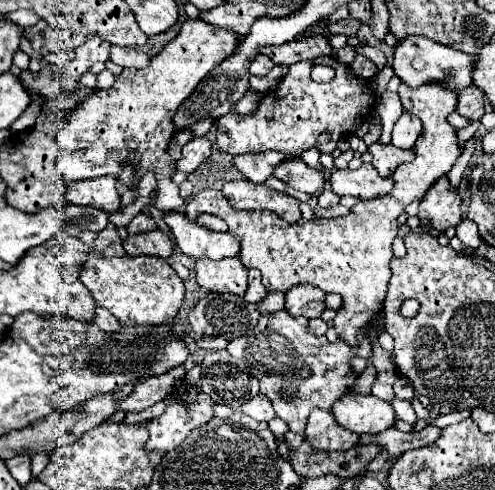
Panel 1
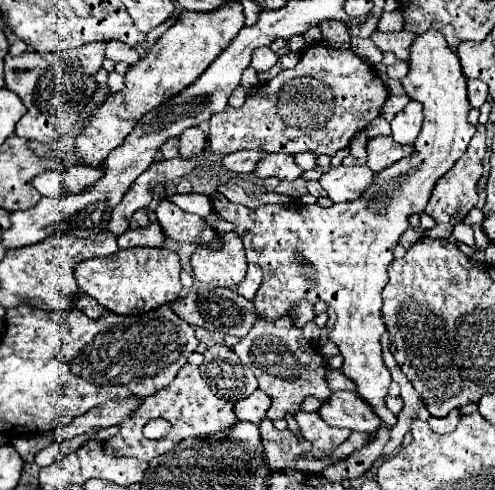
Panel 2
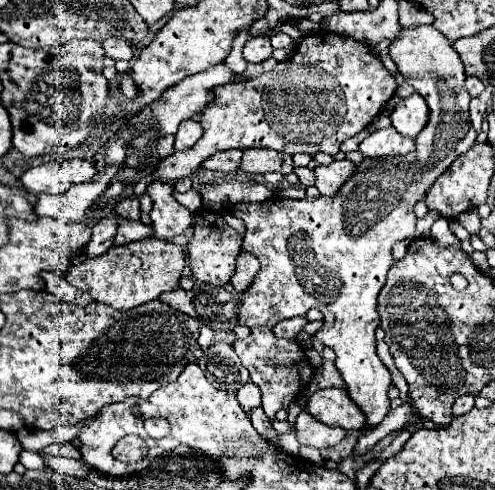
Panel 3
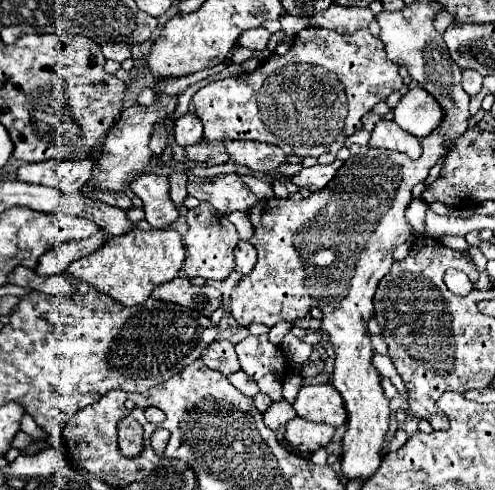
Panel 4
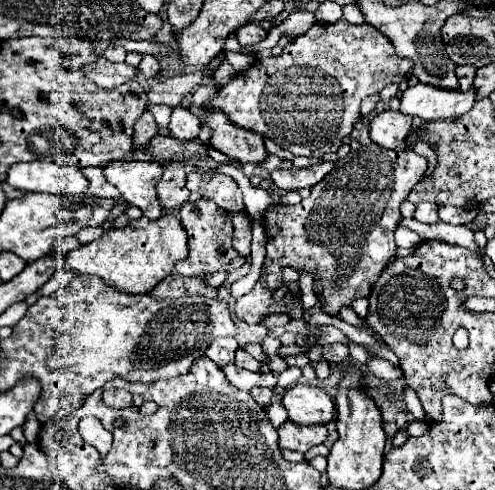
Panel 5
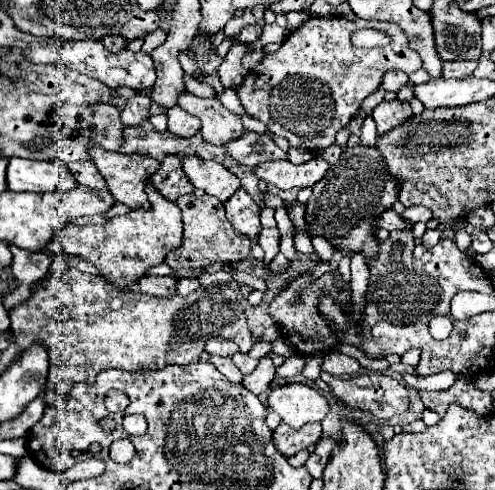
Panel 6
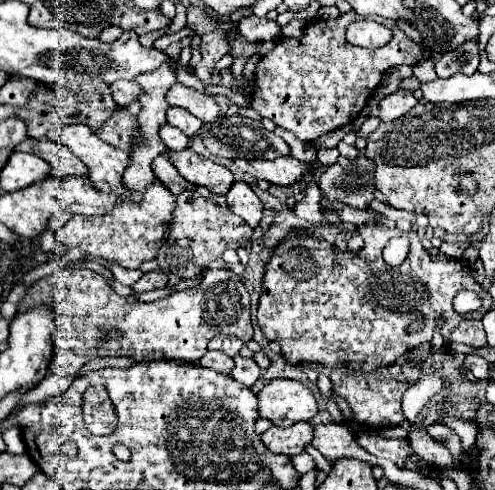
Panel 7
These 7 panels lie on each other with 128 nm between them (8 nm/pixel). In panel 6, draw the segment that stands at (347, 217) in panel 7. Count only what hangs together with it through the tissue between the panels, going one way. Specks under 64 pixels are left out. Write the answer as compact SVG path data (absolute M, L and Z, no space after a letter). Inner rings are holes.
M388 210L388 212L382 212L378 218L376 218L376 226L378 228L384 228L384 230L398 230L398 228L406 228L406 220L402 220L394 210Z

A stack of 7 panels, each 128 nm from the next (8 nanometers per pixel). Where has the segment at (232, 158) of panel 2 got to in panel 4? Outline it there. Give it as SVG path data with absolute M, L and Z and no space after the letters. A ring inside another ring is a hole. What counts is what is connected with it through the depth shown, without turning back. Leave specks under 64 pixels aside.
M192 144L184 148L186 158L194 162L208 162L208 164L224 164L230 160L230 154L224 150L222 144Z

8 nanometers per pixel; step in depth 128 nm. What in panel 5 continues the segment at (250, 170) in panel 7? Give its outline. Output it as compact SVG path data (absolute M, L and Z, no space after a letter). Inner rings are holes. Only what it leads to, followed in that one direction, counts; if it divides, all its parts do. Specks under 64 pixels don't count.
M318 162L308 168L288 168L288 170L278 168L270 172L270 178L280 190L286 190L286 192L300 190L300 188L312 188L332 170L332 166L334 162Z

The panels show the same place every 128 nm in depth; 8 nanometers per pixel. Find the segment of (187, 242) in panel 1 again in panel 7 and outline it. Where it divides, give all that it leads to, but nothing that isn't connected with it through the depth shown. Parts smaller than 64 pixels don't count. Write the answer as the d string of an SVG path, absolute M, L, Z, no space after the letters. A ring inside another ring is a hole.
M70 124L70 126L64 126L64 128L54 128L48 132L48 138L50 140L56 140L56 142L62 142L64 146L68 146L72 150L74 156L78 156L84 166L88 168L88 180L98 186L100 190L104 192L112 192L116 194L118 198L124 198L124 188L120 184L120 178L124 174L124 168L128 164L128 152L124 150L118 150L118 148L112 148L110 144L102 142L86 124Z

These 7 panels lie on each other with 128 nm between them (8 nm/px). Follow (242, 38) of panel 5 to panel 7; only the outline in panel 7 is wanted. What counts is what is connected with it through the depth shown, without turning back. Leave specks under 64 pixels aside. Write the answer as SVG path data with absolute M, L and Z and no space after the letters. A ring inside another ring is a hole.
M244 16L240 22L238 22L238 32L250 40L250 42L262 42L262 40L278 40L282 36L282 28L278 22L274 20L268 20L266 16L260 18L260 16Z

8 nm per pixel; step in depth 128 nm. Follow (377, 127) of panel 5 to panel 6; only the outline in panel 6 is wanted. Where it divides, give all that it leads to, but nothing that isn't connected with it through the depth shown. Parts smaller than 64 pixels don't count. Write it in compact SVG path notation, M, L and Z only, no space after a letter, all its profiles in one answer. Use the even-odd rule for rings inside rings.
M398 98L394 100L384 100L382 104L378 104L372 112L372 118L378 126L378 134L384 134L392 128L396 128L398 124L402 124L404 120L408 120L412 116L412 108L410 102L402 102Z

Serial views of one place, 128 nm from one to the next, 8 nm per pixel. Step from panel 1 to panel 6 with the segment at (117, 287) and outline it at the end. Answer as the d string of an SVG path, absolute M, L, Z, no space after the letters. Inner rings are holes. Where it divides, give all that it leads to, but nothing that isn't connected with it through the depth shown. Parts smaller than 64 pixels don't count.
M152 182L146 184L150 208L134 208L124 216L112 218L100 226L74 226L66 224L56 237L62 242L66 254L82 254L88 262L96 264L100 272L116 286L130 286L140 276L146 276L150 266L164 262L164 256L180 246L182 240L182 212L176 202L164 198Z

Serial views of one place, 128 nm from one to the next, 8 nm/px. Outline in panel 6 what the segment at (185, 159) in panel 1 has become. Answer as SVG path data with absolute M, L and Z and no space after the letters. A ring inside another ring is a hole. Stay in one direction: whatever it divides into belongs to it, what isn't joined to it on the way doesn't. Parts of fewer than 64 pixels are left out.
M180 106L170 108L166 114L168 114L168 130L172 134L190 138L190 136L194 136L194 134L200 132L200 120L194 118L192 114L184 112Z

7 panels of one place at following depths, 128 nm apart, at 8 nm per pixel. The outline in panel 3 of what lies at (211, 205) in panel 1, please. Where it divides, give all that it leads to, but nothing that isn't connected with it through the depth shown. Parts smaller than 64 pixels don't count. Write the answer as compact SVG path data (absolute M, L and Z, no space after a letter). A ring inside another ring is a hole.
M402 26L400 36L390 42L388 46L390 58L396 62L398 70L406 78L410 86L418 94L424 96L430 108L430 120L426 128L416 138L416 150L406 156L390 156L390 158L364 158L356 172L342 184L340 192L332 198L318 196L318 198L304 198L304 200L290 200L290 198L270 198L260 204L236 204L230 206L232 214L246 224L246 234L242 242L242 250L254 254L260 260L260 272L256 280L240 294L240 312L238 324L254 326L268 326L272 328L276 322L292 316L304 316L310 308L316 308L324 314L324 322L318 332L312 336L312 341L322 342L324 346L332 348L336 354L336 368L346 382L346 392L352 402L362 410L366 416L364 426L358 432L368 432L376 428L390 412L388 388L392 384L388 368L376 356L376 338L374 330L380 324L380 316L376 312L376 298L380 288L386 282L386 272L394 264L392 260L392 246L398 240L412 238L416 234L416 214L414 204L424 200L426 192L434 184L434 180L448 170L448 166L476 140L476 130L470 124L468 104L470 94L464 86L466 74L460 62L460 56L452 50L448 38L438 32L434 26Z

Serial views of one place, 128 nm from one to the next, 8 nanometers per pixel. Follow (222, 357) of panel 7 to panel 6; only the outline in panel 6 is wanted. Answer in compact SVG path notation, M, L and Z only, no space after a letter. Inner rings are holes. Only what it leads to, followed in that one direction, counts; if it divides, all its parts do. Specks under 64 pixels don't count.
M210 356L208 358L230 382L240 382L242 380L242 372L234 366L234 362L230 358L222 358L222 356Z

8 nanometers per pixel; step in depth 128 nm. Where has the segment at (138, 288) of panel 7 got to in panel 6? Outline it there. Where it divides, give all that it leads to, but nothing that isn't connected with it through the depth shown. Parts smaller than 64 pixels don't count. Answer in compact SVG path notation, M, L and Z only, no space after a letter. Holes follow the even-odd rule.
M144 276L138 282L140 292L150 296L174 296L176 290L176 278L172 276Z

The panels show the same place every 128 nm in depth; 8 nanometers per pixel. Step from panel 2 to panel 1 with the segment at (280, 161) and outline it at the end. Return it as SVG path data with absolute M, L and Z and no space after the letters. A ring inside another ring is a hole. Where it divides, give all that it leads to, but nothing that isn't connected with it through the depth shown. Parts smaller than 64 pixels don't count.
M300 158L284 160L284 164L278 164L274 176L290 184L294 190L300 190L306 194L316 194L324 188L324 176L318 170L306 166Z

